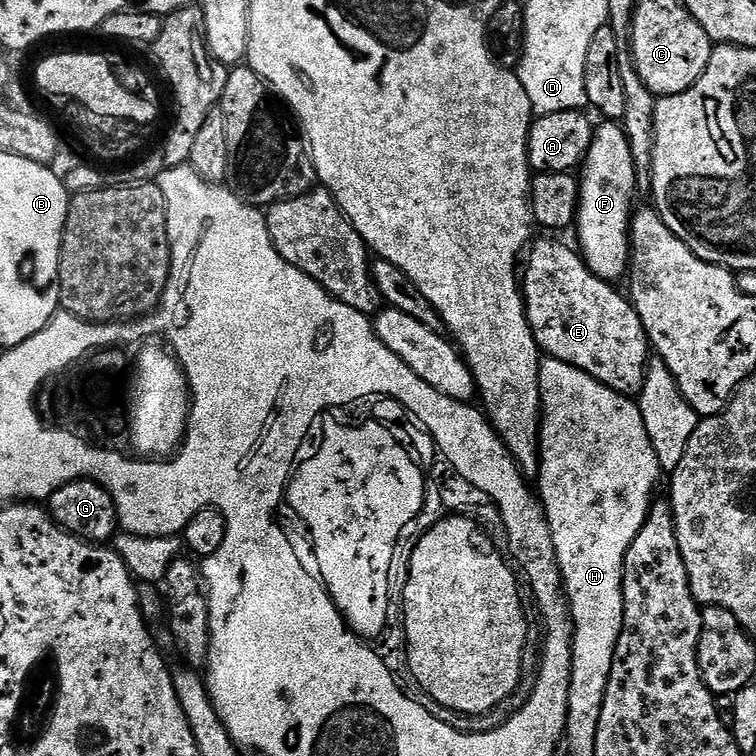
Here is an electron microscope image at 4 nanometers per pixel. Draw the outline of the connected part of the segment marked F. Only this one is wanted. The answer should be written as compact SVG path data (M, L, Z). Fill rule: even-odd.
M604 122L593 131L588 145L588 153L584 156L579 169L578 183L580 185L580 200L574 221L574 233L580 239L579 251L584 257L584 263L598 278L609 282L623 281L628 270L630 259L630 221L634 211L632 195L637 195L636 167L630 150L630 142L626 138L623 127L616 122Z

